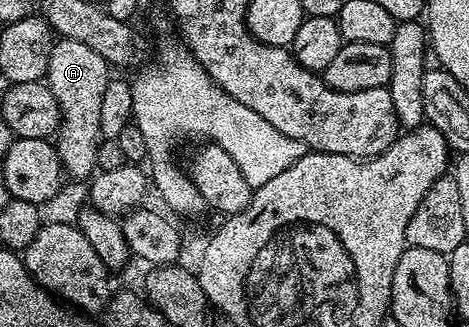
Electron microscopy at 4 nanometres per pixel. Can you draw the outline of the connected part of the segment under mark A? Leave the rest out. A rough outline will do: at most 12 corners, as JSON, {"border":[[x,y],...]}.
{"border":[[74,39],[50,51],[65,174],[87,182],[110,66]]}

